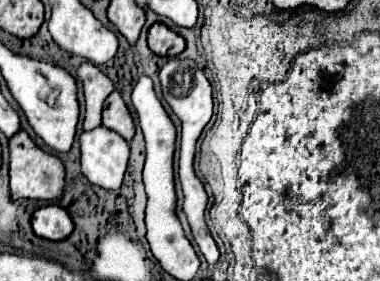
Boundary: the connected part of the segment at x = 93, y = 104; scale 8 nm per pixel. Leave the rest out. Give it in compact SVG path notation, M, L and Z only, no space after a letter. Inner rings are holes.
M84 62L78 68L78 78L82 80L84 86L84 98L86 98L86 116L84 116L84 130L92 130L100 126L100 114L102 114L102 104L106 96L114 90L112 80L102 74L92 62Z

